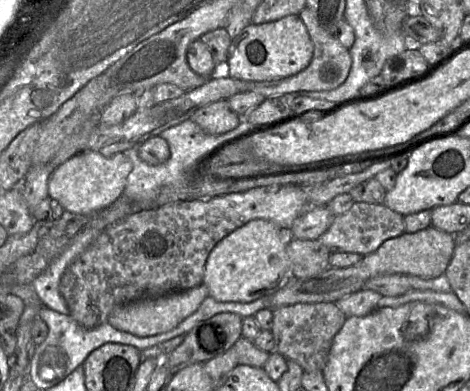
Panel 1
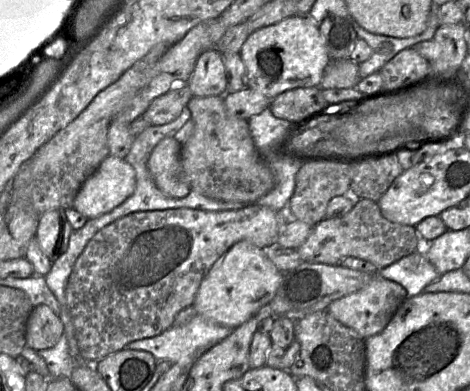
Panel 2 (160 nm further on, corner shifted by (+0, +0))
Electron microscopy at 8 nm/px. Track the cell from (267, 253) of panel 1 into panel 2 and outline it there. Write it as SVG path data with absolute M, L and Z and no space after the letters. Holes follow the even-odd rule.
M239 241L214 263L203 278L193 307L198 315L234 329L271 302L281 284L282 276L283 273L268 258L266 250L248 241Z

